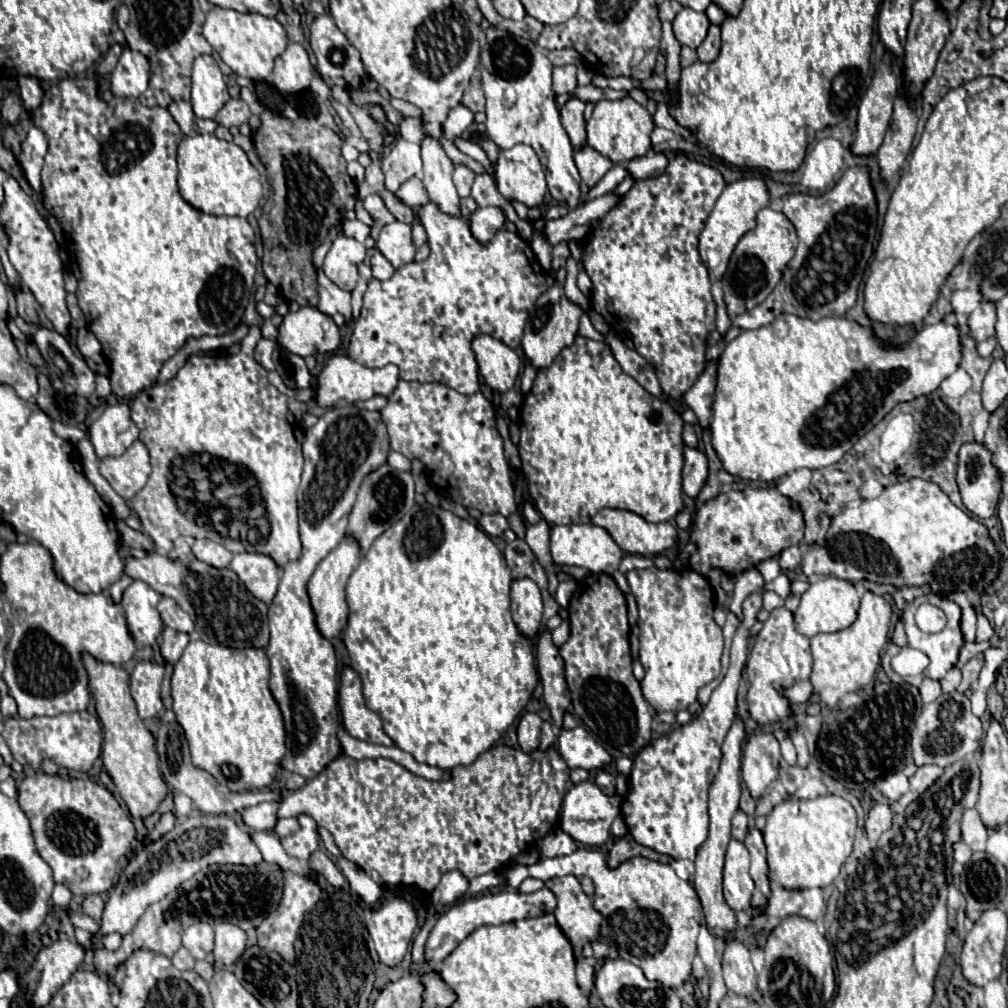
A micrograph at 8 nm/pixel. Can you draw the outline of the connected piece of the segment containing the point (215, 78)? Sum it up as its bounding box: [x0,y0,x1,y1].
[192,56,226,118]

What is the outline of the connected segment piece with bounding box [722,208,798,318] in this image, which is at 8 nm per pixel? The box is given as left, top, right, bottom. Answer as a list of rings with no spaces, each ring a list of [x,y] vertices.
[[[762,208],[756,218],[756,228],[746,232],[740,238],[740,242],[736,244],[734,254],[730,258],[728,272],[724,274],[722,288],[724,288],[726,312],[730,318],[752,310],[766,300],[766,296],[780,282],[786,264],[790,262],[790,258],[796,252],[796,246],[798,246],[798,236],[796,236],[792,222],[782,212]]]

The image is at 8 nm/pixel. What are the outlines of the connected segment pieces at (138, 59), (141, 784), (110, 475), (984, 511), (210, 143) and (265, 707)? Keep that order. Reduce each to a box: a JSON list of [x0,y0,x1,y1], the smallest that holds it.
[[110,48,148,98],[82,654,168,818],[100,440,150,502],[956,444,1000,516],[178,134,264,216],[172,640,286,792]]

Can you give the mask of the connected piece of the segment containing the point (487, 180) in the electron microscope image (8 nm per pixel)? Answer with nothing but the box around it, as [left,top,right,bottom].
[472,172,506,206]

